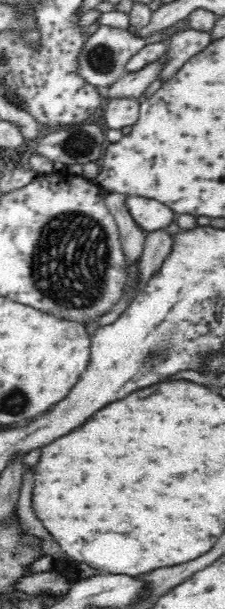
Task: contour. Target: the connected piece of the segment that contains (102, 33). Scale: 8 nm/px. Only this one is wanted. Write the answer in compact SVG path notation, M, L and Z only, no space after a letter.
M101 25L100 28L94 32L83 45L81 49L81 56L79 56L79 73L87 83L95 87L110 87L121 80L126 74L126 65L135 56L139 49L146 47L148 44L163 41L167 34L156 32L152 35L141 36L133 35L129 31L111 26Z

